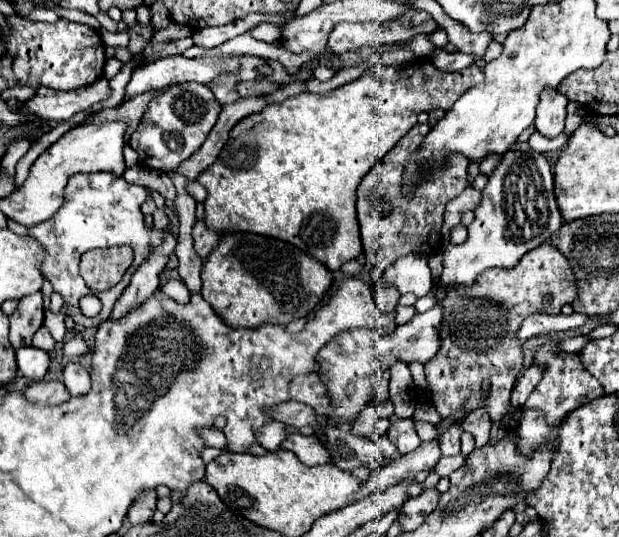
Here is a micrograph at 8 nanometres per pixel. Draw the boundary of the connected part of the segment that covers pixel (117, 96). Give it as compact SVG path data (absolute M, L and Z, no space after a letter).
M135 59L129 61L129 63L125 63L123 69L109 81L111 83L111 95L105 101L101 102L101 105L103 105L102 108L114 108L125 101L125 87L127 87L127 83L129 83L131 73L133 73L135 67L137 67L137 61Z

